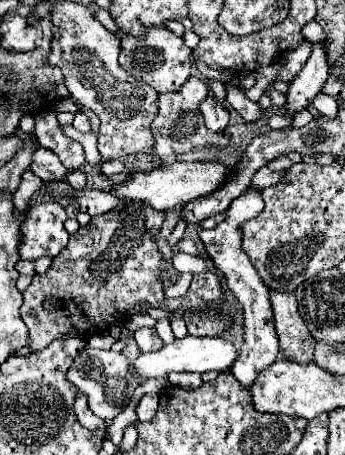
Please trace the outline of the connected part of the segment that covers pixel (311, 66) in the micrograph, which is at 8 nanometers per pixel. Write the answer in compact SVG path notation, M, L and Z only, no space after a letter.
M313 42L307 64L289 84L289 94L287 94L289 112L285 116L291 118L295 112L307 108L313 102L313 98L321 92L327 76L329 76L329 64L327 64L325 46L323 42Z

